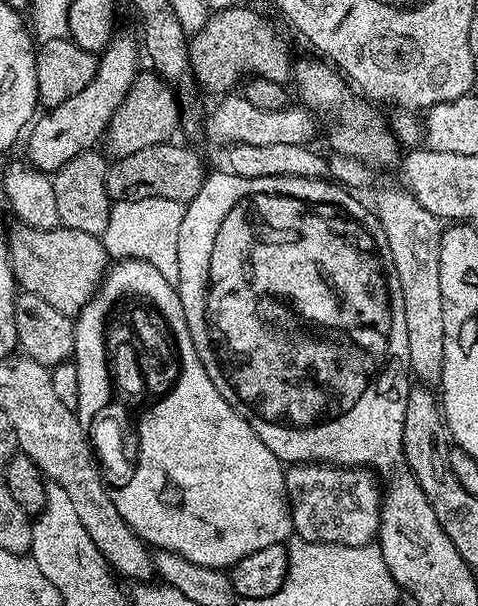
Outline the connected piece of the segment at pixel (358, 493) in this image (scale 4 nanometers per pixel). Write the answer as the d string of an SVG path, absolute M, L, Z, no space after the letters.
M295 462L286 469L285 479L287 482L287 498L291 505L291 527L294 535L300 536L300 541L311 542L307 540L321 540L328 546L336 544L349 544L353 546L361 546L362 544L371 544L379 534L379 506L381 503L381 488L375 485L376 477L370 471L364 470L359 466L336 466L333 464L325 464L322 462Z

